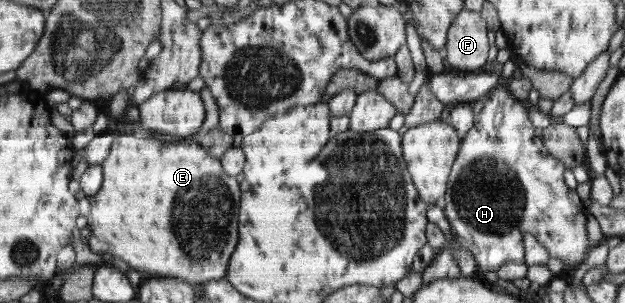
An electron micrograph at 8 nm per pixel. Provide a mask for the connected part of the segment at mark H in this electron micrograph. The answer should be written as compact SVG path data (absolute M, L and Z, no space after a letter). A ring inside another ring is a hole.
M502 81L486 97L482 110L475 116L475 124L461 139L448 178L443 212L449 221L453 245L467 249L475 257L481 272L496 271L509 262L524 262L524 233L534 235L538 243L548 250L550 258L564 261L565 267L573 272L578 270L588 256L587 208L576 190L568 188L564 182L565 165L548 153L543 138L537 137L534 129L527 109L520 100L508 93L506 82Z

